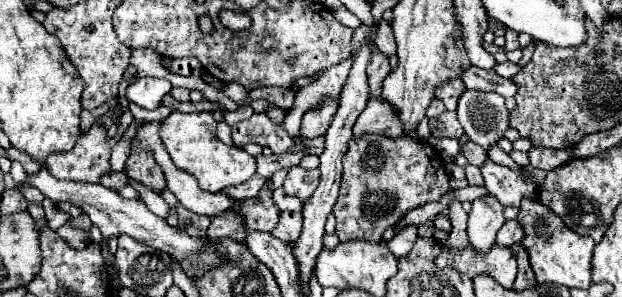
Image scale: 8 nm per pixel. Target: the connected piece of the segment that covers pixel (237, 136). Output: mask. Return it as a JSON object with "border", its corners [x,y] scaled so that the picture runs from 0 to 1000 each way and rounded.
{"border":[[[405,384],[405,397],[379,418],[373,431],[373,465],[379,492],[412,478],[431,492],[441,519],[460,519],[473,492],[473,471],[460,451],[457,424],[437,418],[428,384]]]}

